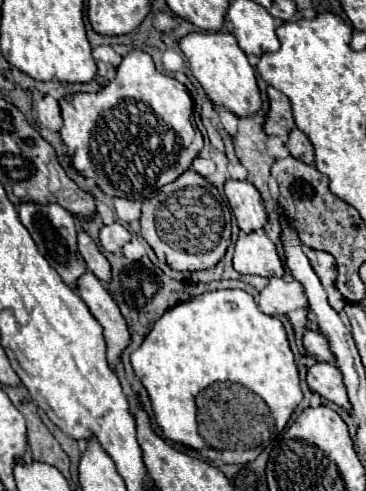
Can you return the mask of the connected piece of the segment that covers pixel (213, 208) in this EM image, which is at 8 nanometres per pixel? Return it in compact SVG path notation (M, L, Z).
M193 168L185 170L177 180L161 186L157 192L147 196L141 204L143 204L141 236L155 250L157 258L169 264L173 270L179 270L179 272L207 270L225 256L225 250L231 244L231 208L227 200L221 196L221 192L211 182L207 182L207 178L197 174Z

